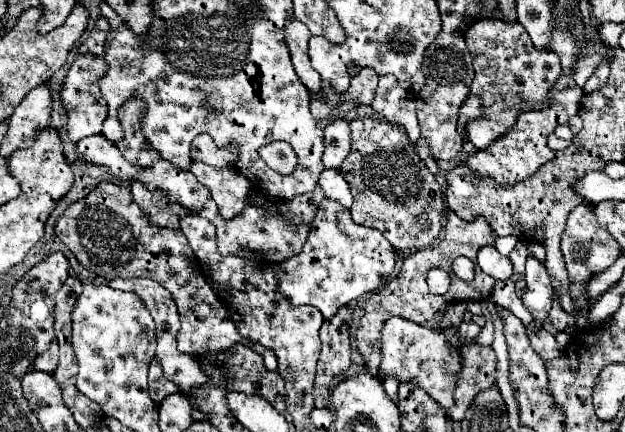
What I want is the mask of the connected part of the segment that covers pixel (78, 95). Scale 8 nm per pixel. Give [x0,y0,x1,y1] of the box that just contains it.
[63,18,109,142]

